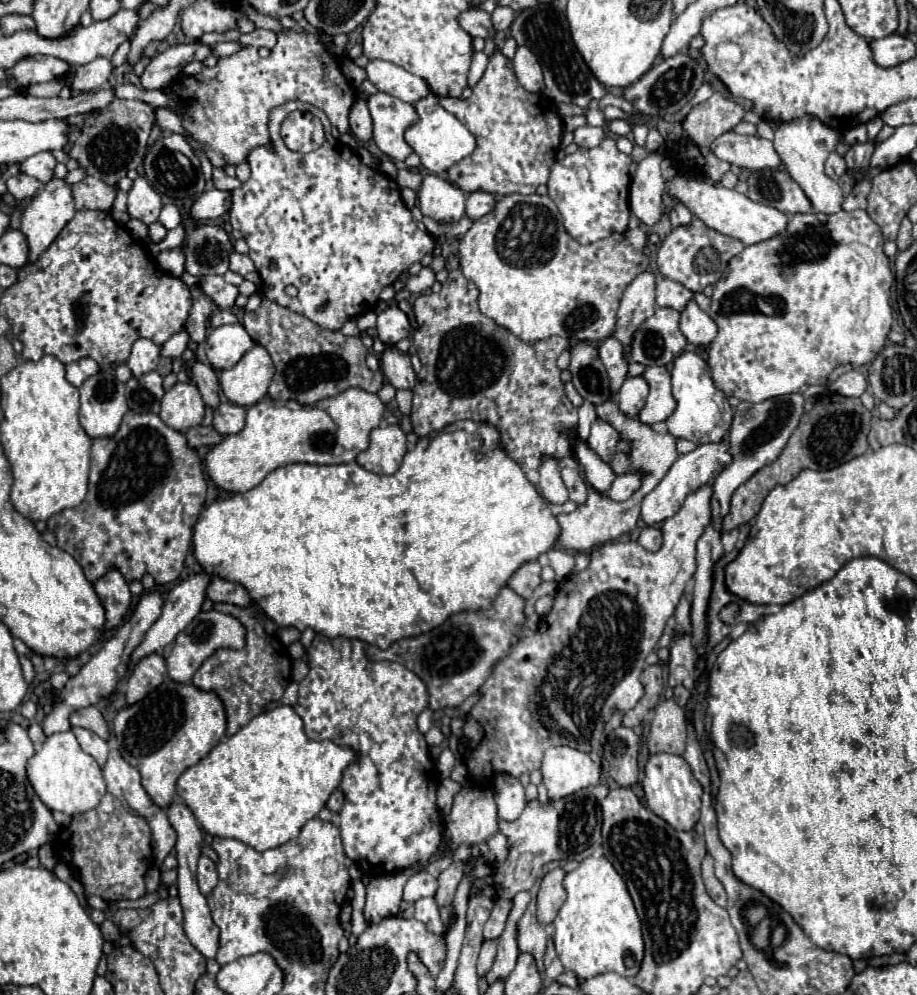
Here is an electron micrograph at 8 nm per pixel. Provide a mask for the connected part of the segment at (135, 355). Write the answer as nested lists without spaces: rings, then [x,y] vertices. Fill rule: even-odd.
[[[136,339],[132,345],[132,353],[126,361],[134,377],[140,377],[144,373],[150,373],[158,367],[160,361],[160,347],[150,339]]]

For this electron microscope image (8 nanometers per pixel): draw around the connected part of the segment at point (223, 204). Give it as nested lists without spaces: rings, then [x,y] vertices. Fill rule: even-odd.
[[[212,189],[202,193],[196,203],[190,209],[192,219],[202,221],[202,219],[216,219],[220,215],[224,215],[226,211],[230,211],[232,207],[232,197],[230,191],[222,191],[222,189]]]

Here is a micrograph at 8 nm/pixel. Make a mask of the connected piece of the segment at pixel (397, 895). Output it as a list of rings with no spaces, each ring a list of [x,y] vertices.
[[[414,863],[412,867],[370,879],[370,883],[366,885],[364,919],[368,923],[380,923],[386,917],[394,917],[402,903],[402,889],[406,881],[426,867],[428,863]]]

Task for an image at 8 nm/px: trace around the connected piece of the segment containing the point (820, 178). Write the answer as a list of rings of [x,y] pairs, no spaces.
[[[812,115],[794,119],[790,123],[782,123],[776,129],[774,149],[780,155],[780,159],[786,163],[786,169],[792,175],[792,179],[802,187],[802,191],[810,199],[814,213],[836,213],[842,209],[844,193],[842,193],[840,185],[824,173],[824,163],[840,139],[842,139],[842,135],[836,129],[826,127],[820,119],[816,119]]]

